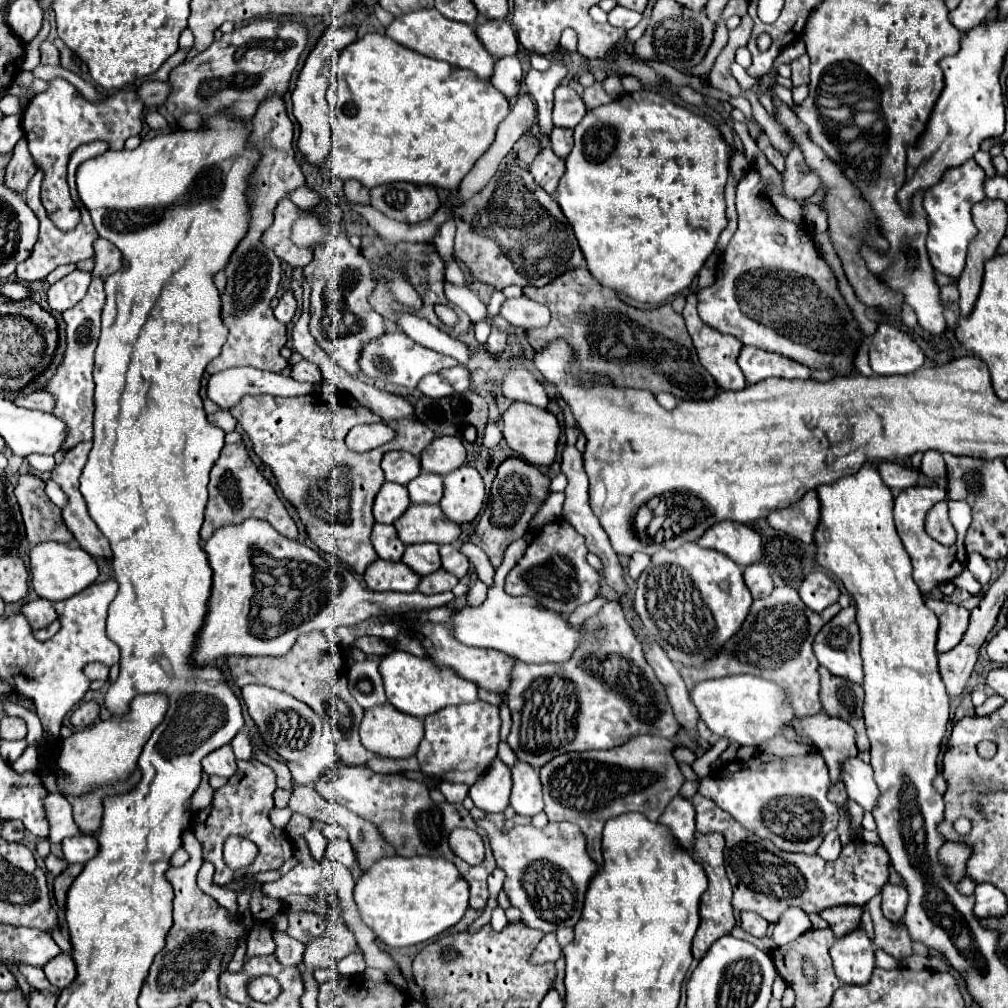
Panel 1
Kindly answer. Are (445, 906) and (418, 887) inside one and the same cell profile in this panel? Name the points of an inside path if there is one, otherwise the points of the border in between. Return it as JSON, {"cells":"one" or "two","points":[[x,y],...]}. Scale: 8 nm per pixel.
{"cells":"one","points":[[427,882]]}

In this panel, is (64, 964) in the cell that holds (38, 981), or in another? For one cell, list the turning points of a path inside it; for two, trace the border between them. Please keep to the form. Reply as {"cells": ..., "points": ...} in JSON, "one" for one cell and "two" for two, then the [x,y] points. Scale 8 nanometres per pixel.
{"cells":"two","points":[[43,967],[47,980],[50,981],[50,983],[54,985],[54,987],[57,987],[60,990]]}

